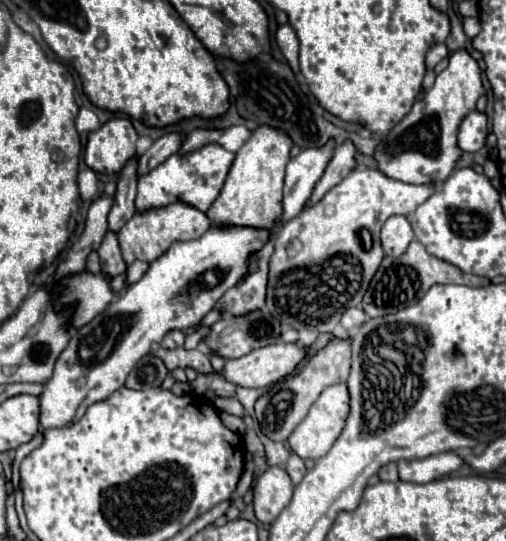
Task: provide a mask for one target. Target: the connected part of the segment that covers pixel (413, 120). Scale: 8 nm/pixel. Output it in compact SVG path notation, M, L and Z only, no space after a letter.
M457 51L449 57L449 65L447 69L443 69L437 79L435 85L431 89L425 91L425 97L419 99L413 109L409 111L409 115L405 115L393 129L391 133L387 133L375 147L373 159L377 161L377 171L381 171L385 177L389 179L397 179L409 185L443 185L449 175L453 173L453 169L457 167L459 157L463 155L463 151L457 145L457 133L459 133L459 125L463 123L463 117L467 117L475 105L477 99L485 93L483 85L481 85L481 71L477 61L467 53L467 51Z

